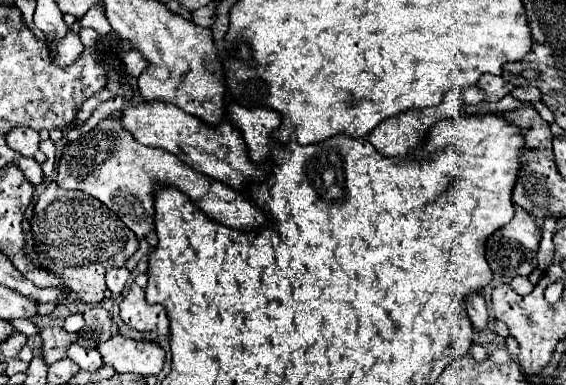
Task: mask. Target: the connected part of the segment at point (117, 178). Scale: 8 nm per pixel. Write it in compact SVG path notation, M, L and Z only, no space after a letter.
M106 118L84 138L68 142L60 158L56 178L60 188L82 190L104 202L112 212L120 216L120 220L136 234L136 238L144 238L154 230L152 184L158 180L160 184L176 186L182 190L200 210L204 210L210 218L216 218L220 224L236 230L252 230L268 224L266 216L244 194L188 168L180 158L162 148L148 148L138 144L116 118Z

